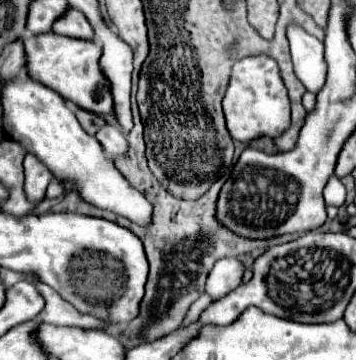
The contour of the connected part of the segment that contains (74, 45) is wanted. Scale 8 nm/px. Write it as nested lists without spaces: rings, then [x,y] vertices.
[[[56,33],[32,35],[24,39],[24,55],[26,55],[28,75],[34,81],[40,81],[42,85],[54,89],[66,101],[86,111],[92,111],[98,115],[112,113],[112,95],[108,91],[108,81],[104,81],[104,75],[100,73],[100,67],[98,67],[98,59],[100,59],[98,45],[90,41],[60,37]]]

